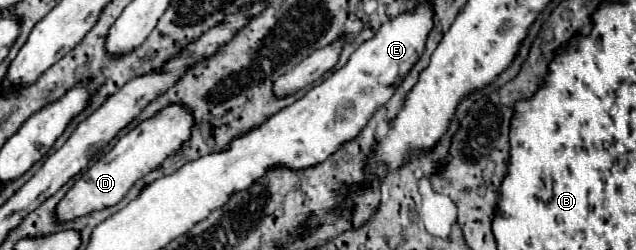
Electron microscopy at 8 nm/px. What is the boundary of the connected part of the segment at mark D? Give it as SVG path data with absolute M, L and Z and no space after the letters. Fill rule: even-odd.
M175 104L175 106L167 106L167 110L163 110L163 114L155 114L155 118L141 122L129 134L121 136L119 142L111 148L111 152L107 152L87 172L83 172L83 176L73 184L73 188L57 204L57 208L55 208L57 220L69 222L79 216L87 216L91 212L115 206L139 178L143 178L147 172L155 170L155 166L159 166L167 156L175 154L175 150L179 150L179 146L183 146L183 142L187 142L187 138L191 134L191 130L189 130L191 126L193 126L191 114L183 106Z

